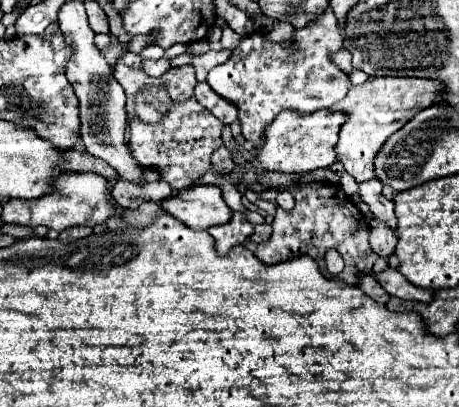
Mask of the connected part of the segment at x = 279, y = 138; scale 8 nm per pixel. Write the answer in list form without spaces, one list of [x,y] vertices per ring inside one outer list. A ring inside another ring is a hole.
[[[328,109],[314,111],[310,115],[300,115],[296,111],[282,111],[264,133],[264,147],[254,149],[254,159],[266,171],[278,173],[306,173],[318,167],[330,167],[336,161],[334,145],[338,141],[338,131],[346,121],[344,113],[330,113]]]

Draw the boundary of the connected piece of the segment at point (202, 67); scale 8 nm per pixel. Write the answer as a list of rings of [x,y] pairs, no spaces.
[[[222,49],[222,51],[208,51],[208,53],[198,55],[198,57],[184,53],[184,55],[180,55],[180,57],[174,57],[170,63],[172,63],[174,67],[176,67],[176,65],[192,65],[192,67],[196,69],[196,77],[198,77],[198,81],[206,81],[208,71],[210,71],[212,67],[216,67],[216,65],[224,63],[224,61],[230,57],[230,53],[232,53],[230,49]]]

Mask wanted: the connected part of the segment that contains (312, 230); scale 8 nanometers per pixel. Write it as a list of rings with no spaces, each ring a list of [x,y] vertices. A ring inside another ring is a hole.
[[[310,183],[306,185],[306,195],[294,195],[296,205],[292,211],[284,211],[282,207],[276,209],[274,221],[272,221],[272,237],[264,243],[258,243],[256,257],[262,263],[274,265],[298,255],[310,255],[324,277],[334,277],[338,281],[356,285],[358,283],[358,273],[370,273],[374,261],[378,255],[372,253],[368,237],[370,237],[370,225],[364,219],[364,215],[358,211],[358,207],[348,199],[348,195],[340,187],[330,187],[330,185],[318,185]],[[328,249],[338,249],[346,267],[340,275],[332,275],[326,269],[324,263],[324,253]]]

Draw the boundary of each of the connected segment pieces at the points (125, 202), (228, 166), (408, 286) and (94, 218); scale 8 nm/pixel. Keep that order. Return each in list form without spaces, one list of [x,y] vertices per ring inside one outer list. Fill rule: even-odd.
[[[116,181],[112,189],[112,197],[118,205],[126,209],[138,209],[144,201],[164,201],[172,195],[172,189],[166,181],[154,181],[154,183],[132,183],[132,181]]]
[[[226,145],[218,147],[214,153],[212,153],[212,165],[214,165],[214,171],[218,173],[228,173],[234,169],[234,161],[232,161],[232,153]]]
[[[388,267],[380,273],[376,273],[376,279],[378,283],[390,293],[390,295],[396,295],[400,299],[406,299],[406,301],[414,301],[414,303],[426,303],[430,301],[430,297],[434,297],[434,291],[430,289],[420,289],[420,287],[414,287],[412,283],[406,281],[406,277],[402,277],[396,269]]]
[[[62,173],[56,181],[56,191],[42,195],[34,201],[6,201],[4,211],[2,211],[2,221],[4,223],[16,223],[22,227],[36,227],[36,225],[46,225],[48,229],[54,231],[64,231],[66,227],[74,225],[102,225],[110,217],[118,213],[116,205],[110,203],[108,199],[108,181],[100,177],[98,173]]]

